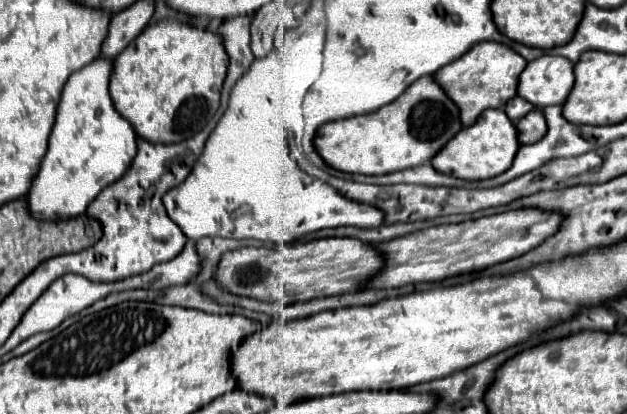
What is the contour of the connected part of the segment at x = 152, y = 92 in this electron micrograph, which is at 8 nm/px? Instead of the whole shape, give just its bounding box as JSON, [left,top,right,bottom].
[111,21,227,143]

